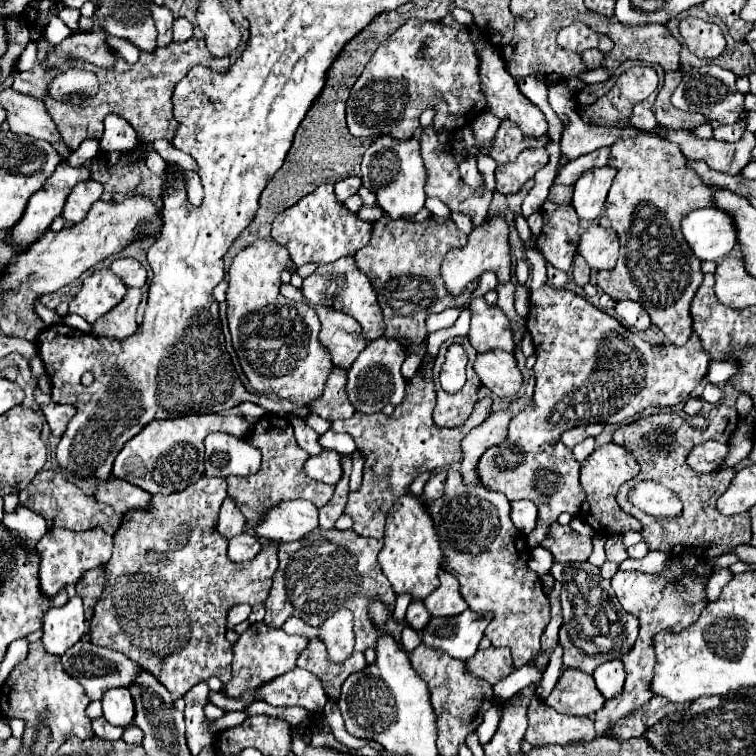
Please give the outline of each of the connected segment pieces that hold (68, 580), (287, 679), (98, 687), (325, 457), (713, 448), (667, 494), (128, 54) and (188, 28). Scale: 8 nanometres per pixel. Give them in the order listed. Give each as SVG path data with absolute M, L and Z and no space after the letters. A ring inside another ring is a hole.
M55 528L49 530L39 542L37 542L37 552L41 556L41 568L39 568L39 580L41 580L41 590L47 596L57 594L59 588L67 584L75 584L83 572L105 566L111 558L111 534L103 532L101 528L91 528L85 532L73 532L65 528Z
M295 668L287 672L287 676L271 680L271 684L263 684L263 688L259 688L255 696L259 696L259 700L265 700L271 706L301 706L309 712L323 710L327 702L321 680L303 668Z
M79 642L79 644L71 646L61 656L61 664L63 664L63 670L69 676L75 676L81 682L81 686L85 688L85 694L89 696L89 700L101 700L103 692L109 690L109 688L129 686L133 682L133 678L137 676L139 668L141 668L139 664L129 660L127 656L123 656L123 654L115 652L115 650L109 650L109 648L95 646L91 642Z
M323 450L319 456L311 456L305 462L305 472L309 478L335 486L341 478L341 454L335 450Z
M703 442L695 448L691 448L689 456L687 456L687 464L693 472L699 472L699 474L707 474L707 472L713 472L725 458L727 454L727 444L721 444L721 442Z
M641 482L631 492L629 502L653 516L677 516L681 512L681 502L675 492L655 482Z
M108 35L106 41L111 47L115 48L121 56L123 56L127 63L135 64L139 59L139 50L129 41L112 35Z
M177 18L173 22L173 42L185 42L193 36L193 26L187 18ZM183 26L183 28L181 28Z

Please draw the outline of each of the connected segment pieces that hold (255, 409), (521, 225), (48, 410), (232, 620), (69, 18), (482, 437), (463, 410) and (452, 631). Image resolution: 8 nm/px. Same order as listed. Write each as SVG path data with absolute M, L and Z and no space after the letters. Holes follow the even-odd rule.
M241 402L237 408L241 410L243 418L245 418L245 420L249 420L251 424L255 424L255 422L257 422L257 420L259 420L259 418L265 414L265 410L263 410L261 406L253 404L253 402Z
M522 215L515 219L515 227L520 239L523 240L527 246L531 246L531 248L537 248L537 246L535 246L535 244L529 240L529 236L531 236L531 234L529 234L529 226L526 219Z
M35 390L35 400L41 408L41 412L45 414L47 418L47 424L51 428L51 434L53 436L63 436L69 420L73 418L75 414L75 408L73 406L59 406L55 404L47 394L43 394L41 390Z
M241 604L241 606L231 608L229 610L229 616L227 616L227 628L233 628L239 622L245 622L247 616L249 616L249 612L251 612L251 606L247 606L247 604Z
M61 8L59 12L57 12L57 16L71 28L71 30L77 30L77 20L79 20L79 10L75 10L75 8Z
M509 410L505 412L491 412L491 416L473 428L465 440L461 442L461 452L463 452L463 462L461 462L461 476L467 486L479 484L479 472L477 464L483 452L495 444L501 444L507 438L507 426L509 426L511 414Z
M467 336L463 338L451 338L442 344L436 359L436 364L433 367L433 377L437 394L433 420L437 426L453 428L453 426L463 424L463 420L469 418L469 414L471 414L471 410L473 410L473 404L475 404L475 400L477 400L477 390L479 390L479 386L481 386L481 382L479 382L479 378L477 378L477 374L475 374L475 370L473 370L475 356L477 356L477 352L471 348ZM459 340L461 346L465 348L467 356L469 356L469 362L467 362L467 382L465 382L465 386L463 386L459 392L449 394L449 392L445 392L445 390L441 388L439 375L442 363L445 359L447 346L451 344L451 341L459 342Z
M465 610L453 618L431 618L421 630L423 644L447 652L457 660L467 660L477 652L489 620L491 616L481 616L471 610Z

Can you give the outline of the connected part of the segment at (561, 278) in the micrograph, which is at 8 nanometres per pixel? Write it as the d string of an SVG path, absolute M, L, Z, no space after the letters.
M547 264L547 276L549 276L549 284L551 286L565 288L565 284L567 284L567 274L565 272L561 272L561 270L553 268L551 264Z

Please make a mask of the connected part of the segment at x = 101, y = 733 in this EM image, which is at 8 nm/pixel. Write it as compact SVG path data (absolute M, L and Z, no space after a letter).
M103 716L93 720L93 732L95 732L95 736L99 736L103 740L119 740L123 736L123 728L109 724Z

